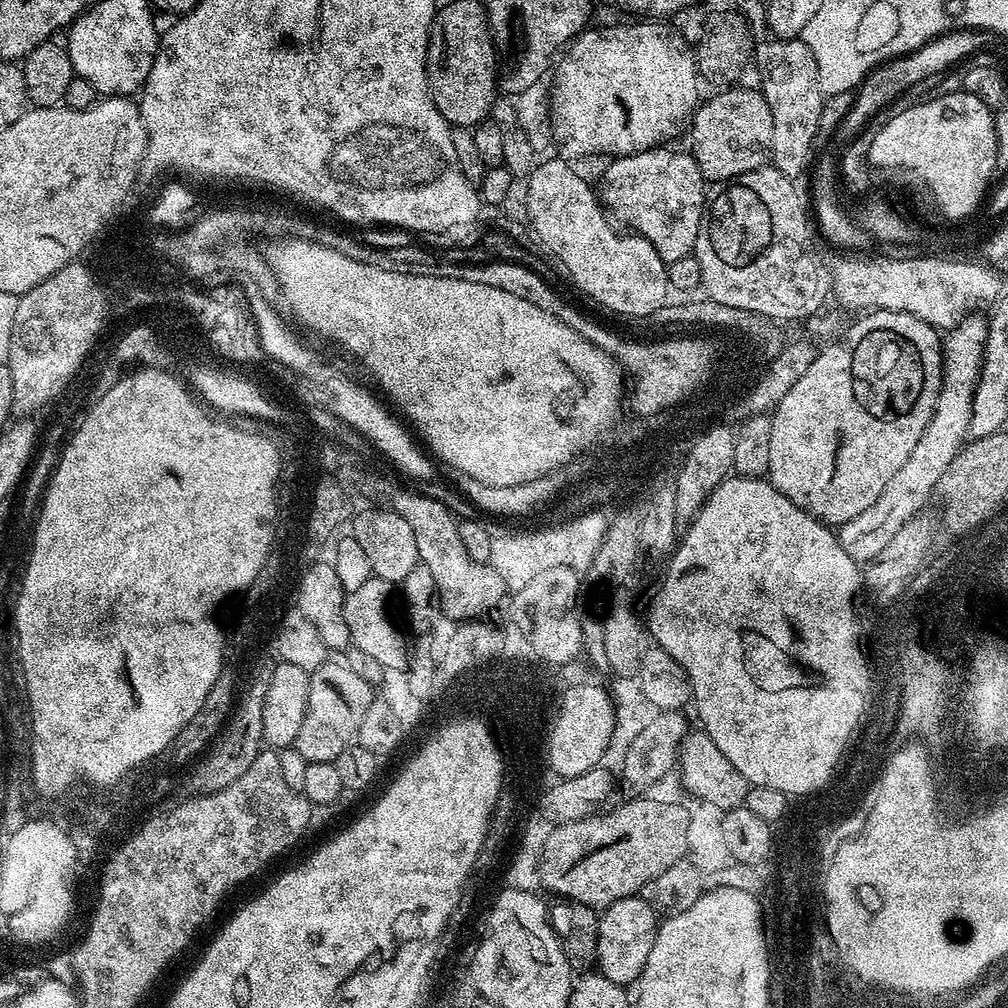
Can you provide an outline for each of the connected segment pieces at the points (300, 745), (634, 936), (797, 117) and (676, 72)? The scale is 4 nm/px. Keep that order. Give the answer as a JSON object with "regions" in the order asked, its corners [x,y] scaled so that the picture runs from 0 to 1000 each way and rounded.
{"regions":[[[[326,657],[314,663],[306,688],[304,712],[296,724],[292,741],[308,758],[330,756],[357,728],[359,712],[371,693],[370,680],[364,679],[344,657]]],[[[635,887],[622,889],[594,906],[593,946],[590,959],[595,966],[618,978],[627,978],[634,973],[651,930],[652,902],[646,896],[643,898],[637,890]]],[[[796,38],[754,39],[748,46],[748,60],[752,62],[758,83],[754,90],[761,97],[768,118],[766,145],[769,150],[784,153],[804,137],[813,134],[812,123],[818,95],[812,81],[812,65],[808,54]]],[[[663,22],[635,23],[639,24],[584,27],[563,45],[561,56],[555,57],[556,64],[548,79],[548,135],[556,146],[557,156],[624,155],[632,149],[654,147],[657,141],[672,138],[669,128],[689,101],[690,53],[685,40],[683,44],[682,38]]]]}

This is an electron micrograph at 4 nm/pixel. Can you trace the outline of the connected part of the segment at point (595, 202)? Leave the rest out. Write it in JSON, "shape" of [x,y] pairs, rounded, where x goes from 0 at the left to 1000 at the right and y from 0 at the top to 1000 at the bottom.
{"shape":[[[550,155],[546,159],[539,158],[533,162],[525,172],[522,179],[521,198],[527,229],[529,232],[531,230],[537,242],[558,262],[575,292],[584,291],[592,303],[605,309],[650,312],[664,297],[662,263],[648,242],[635,231],[611,232],[588,184],[586,187],[563,163],[564,162],[561,158]]]}

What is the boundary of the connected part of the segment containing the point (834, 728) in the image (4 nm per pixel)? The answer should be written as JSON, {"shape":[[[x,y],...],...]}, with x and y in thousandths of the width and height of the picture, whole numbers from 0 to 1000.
{"shape":[[[726,470],[721,475],[715,478],[708,487],[703,490],[702,496],[694,504],[694,508],[688,514],[687,519],[682,521],[683,528],[674,533],[670,548],[666,551],[666,555],[662,557],[661,563],[658,564],[659,576],[655,579],[655,584],[647,591],[647,600],[643,603],[643,615],[641,611],[641,623],[647,631],[664,647],[666,654],[677,664],[678,670],[681,672],[682,678],[685,680],[685,690],[688,695],[690,693],[690,702],[694,705],[694,714],[697,725],[705,730],[708,737],[722,752],[724,756],[728,756],[728,760],[734,765],[738,771],[742,773],[743,779],[746,780],[764,780],[768,784],[776,784],[784,792],[790,790],[802,790],[805,786],[813,787],[815,782],[815,775],[821,771],[822,765],[825,762],[826,755],[833,750],[834,739],[838,736],[838,731],[845,725],[845,720],[849,718],[850,711],[854,711],[855,704],[859,701],[859,688],[861,688],[862,670],[861,662],[858,662],[857,650],[854,650],[853,628],[855,623],[847,617],[845,608],[845,594],[854,590],[855,587],[855,563],[854,561],[842,550],[837,544],[837,539],[834,538],[832,531],[817,517],[811,512],[806,512],[800,506],[796,506],[788,498],[776,490],[768,483],[766,477],[755,473],[740,473]]]}

